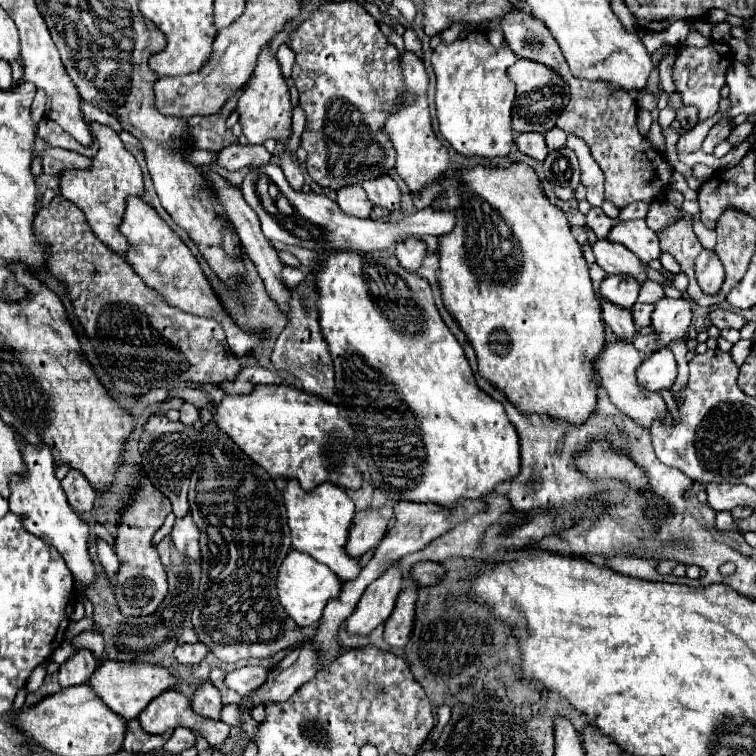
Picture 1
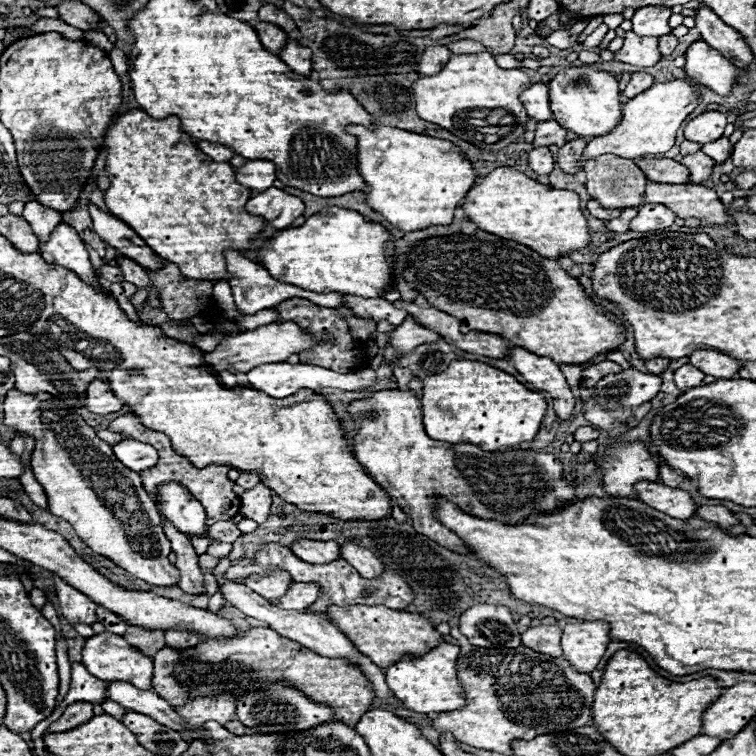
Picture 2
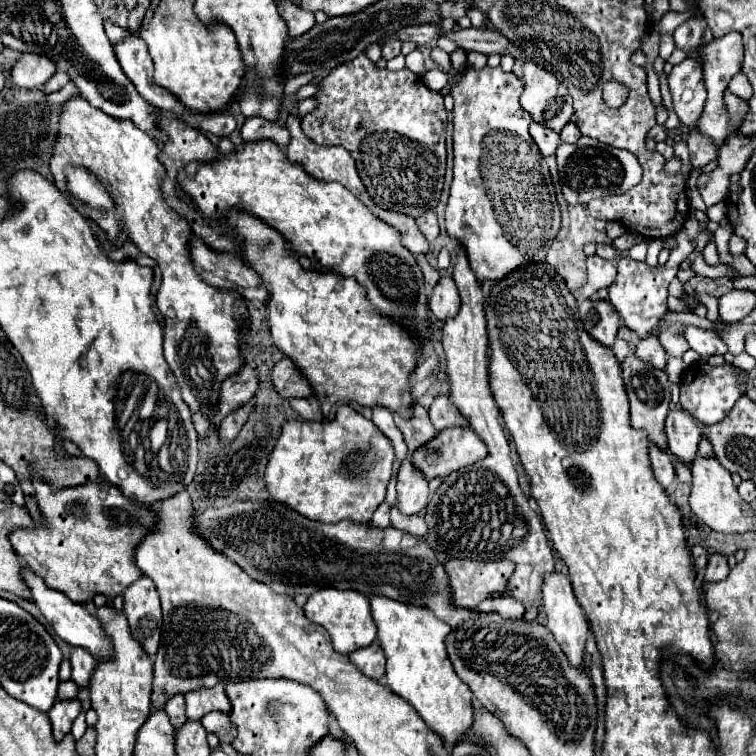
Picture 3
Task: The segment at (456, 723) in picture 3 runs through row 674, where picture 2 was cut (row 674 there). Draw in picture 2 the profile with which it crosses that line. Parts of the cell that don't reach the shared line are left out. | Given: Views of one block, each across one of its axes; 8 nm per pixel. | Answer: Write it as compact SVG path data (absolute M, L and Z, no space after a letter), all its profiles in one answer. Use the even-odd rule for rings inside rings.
M440 644L432 652L424 654L422 658L404 658L386 668L386 682L394 696L402 702L404 708L420 712L420 714L440 714L452 712L466 706L464 688L456 676L456 660L460 648L454 644Z

